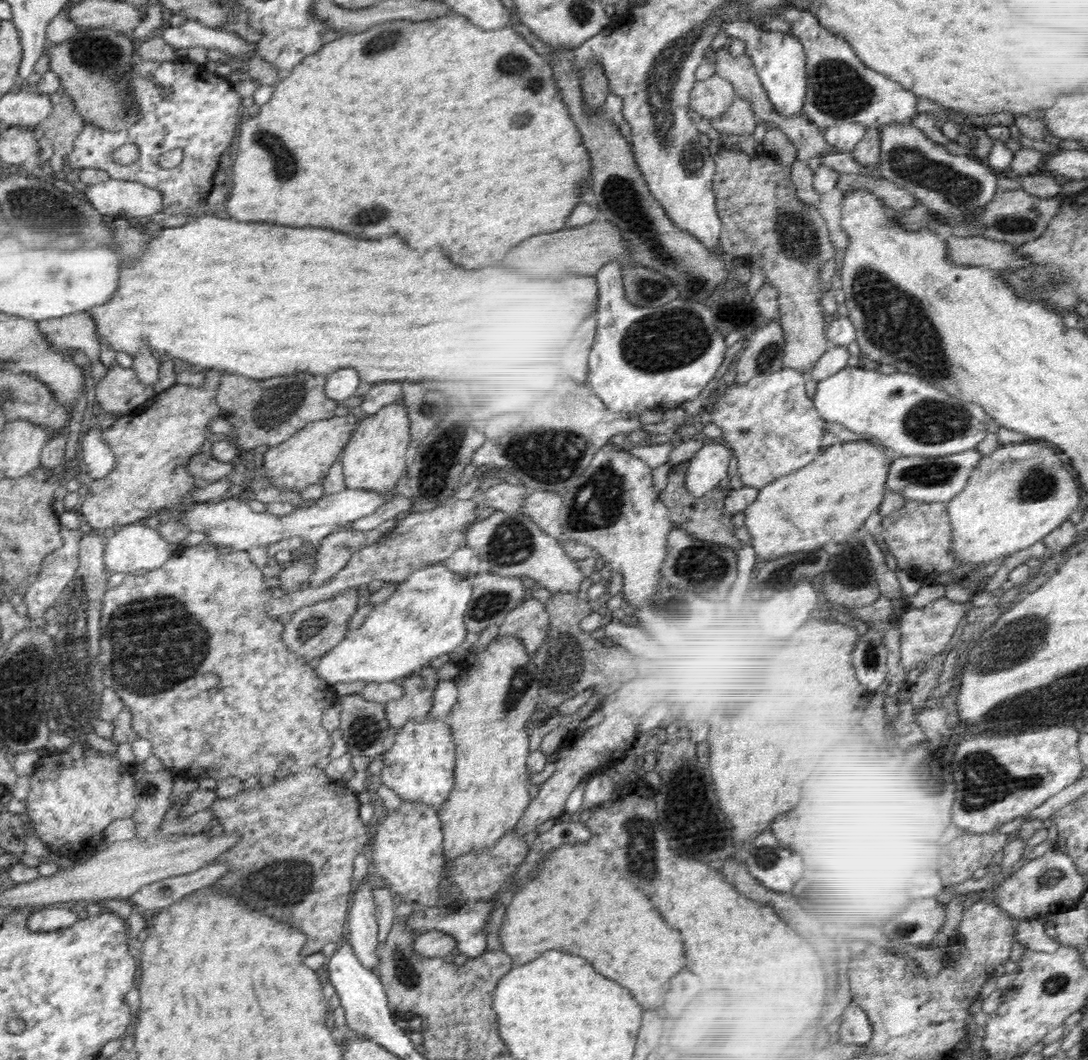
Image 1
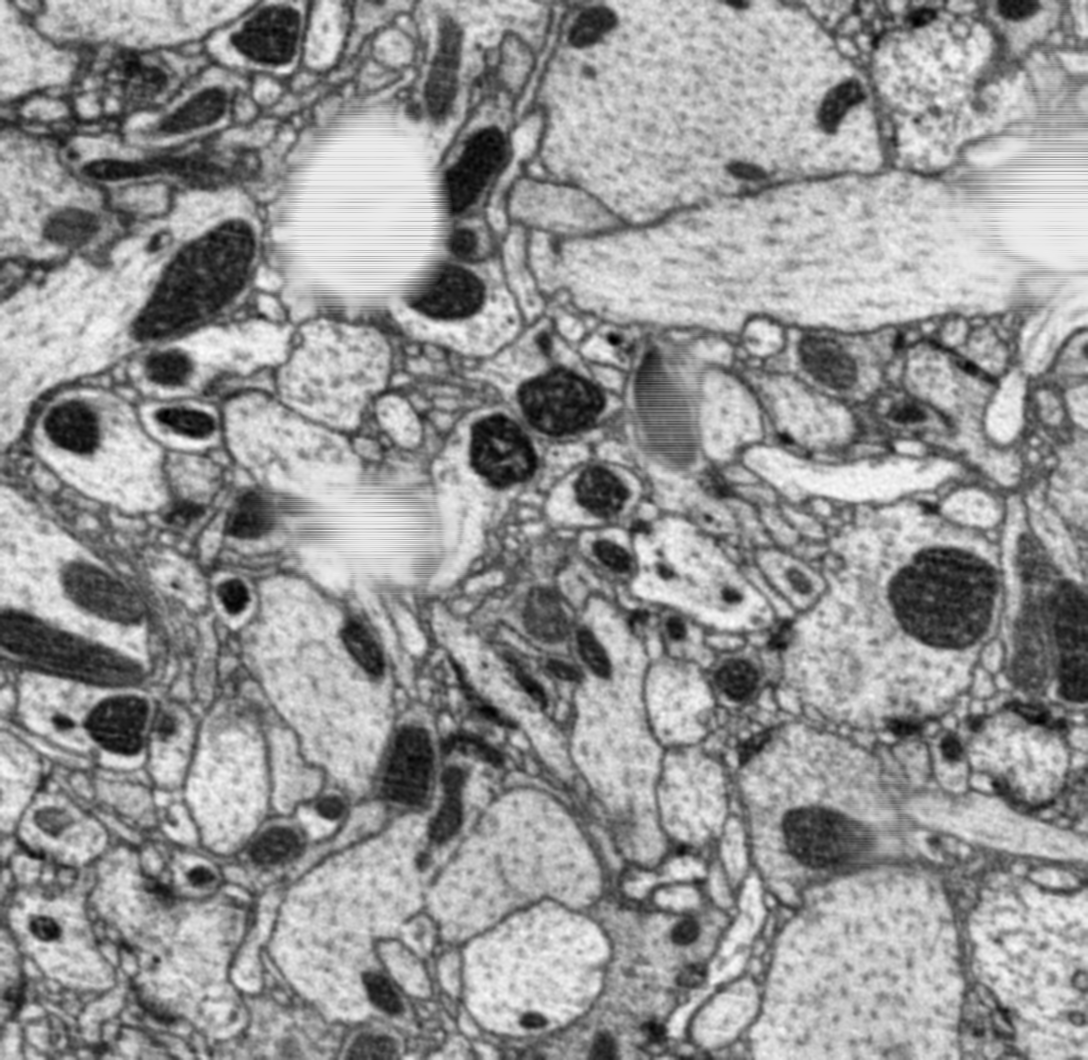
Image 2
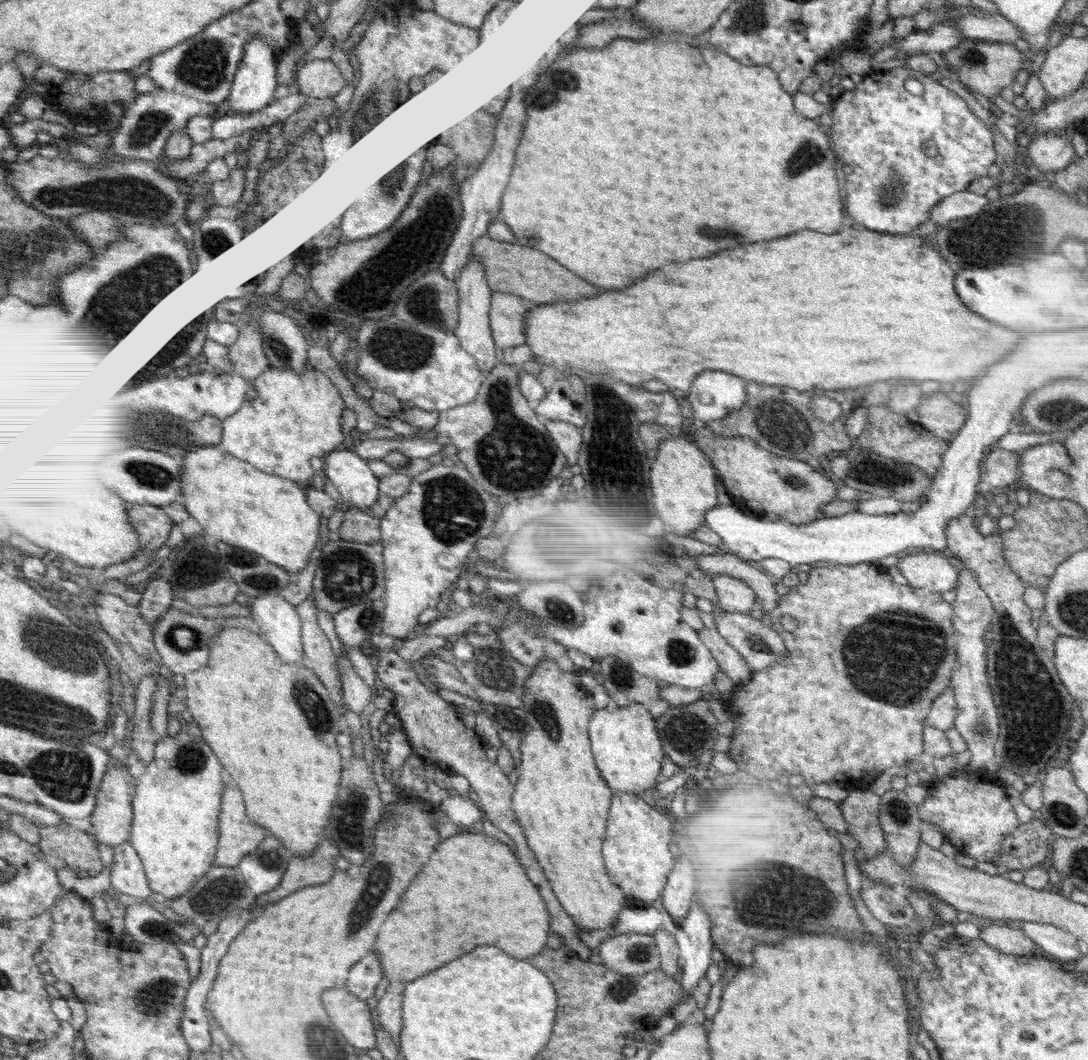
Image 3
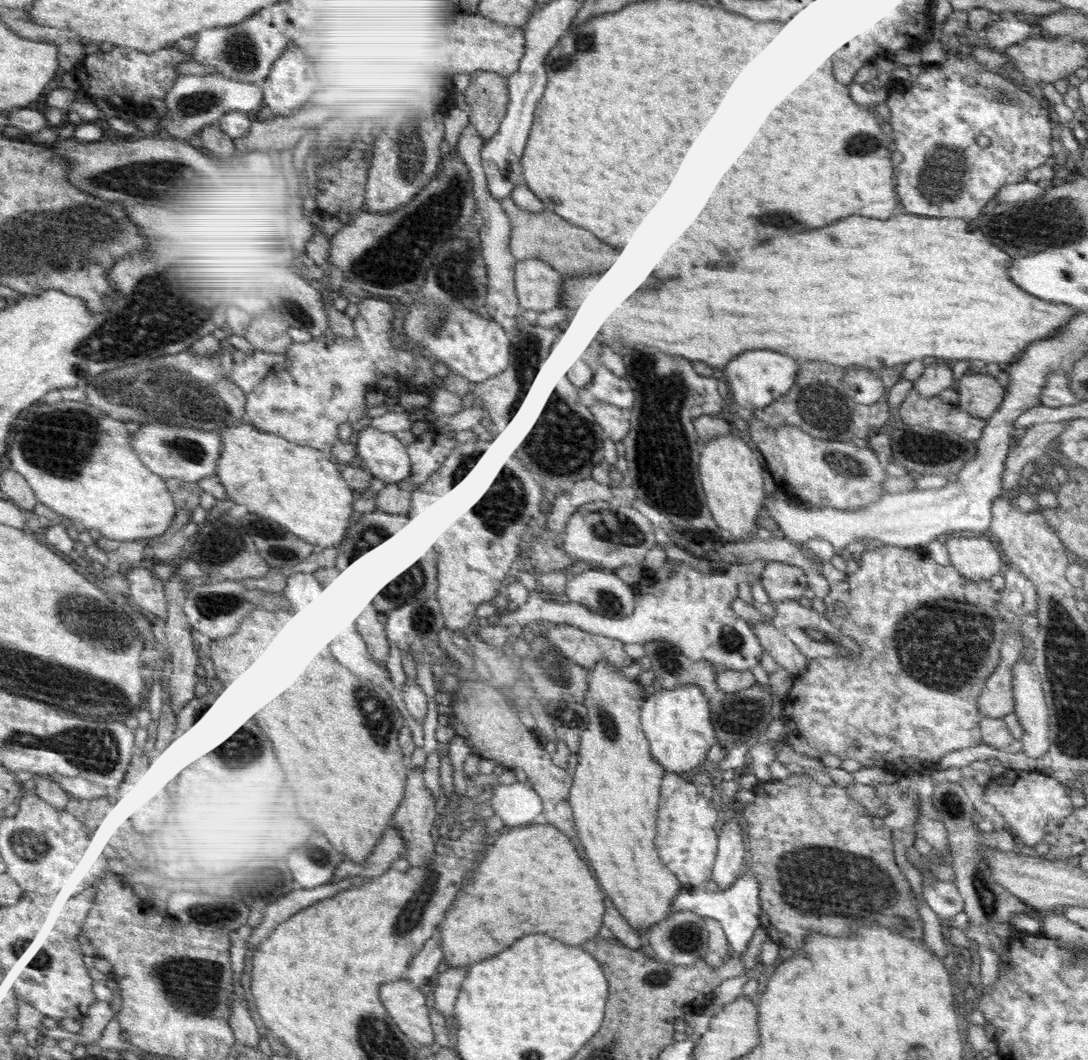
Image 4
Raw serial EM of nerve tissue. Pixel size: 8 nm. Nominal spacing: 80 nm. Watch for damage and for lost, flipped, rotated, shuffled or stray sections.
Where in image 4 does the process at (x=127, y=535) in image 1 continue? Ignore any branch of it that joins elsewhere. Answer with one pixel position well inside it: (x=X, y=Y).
(x=973, y=558)

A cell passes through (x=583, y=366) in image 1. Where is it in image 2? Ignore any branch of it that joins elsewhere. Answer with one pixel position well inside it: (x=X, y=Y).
(x=513, y=248)

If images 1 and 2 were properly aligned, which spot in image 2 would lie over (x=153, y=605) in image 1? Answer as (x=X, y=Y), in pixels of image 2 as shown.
(x=949, y=560)

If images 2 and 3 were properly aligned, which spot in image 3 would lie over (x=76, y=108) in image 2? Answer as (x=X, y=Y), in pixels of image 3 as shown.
(x=7, y=136)

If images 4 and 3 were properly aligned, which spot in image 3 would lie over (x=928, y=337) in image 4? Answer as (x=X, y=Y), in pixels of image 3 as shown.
(x=893, y=361)

